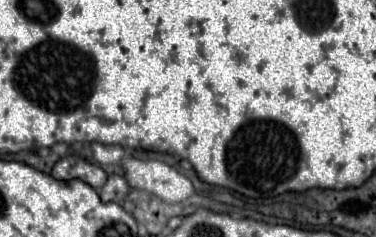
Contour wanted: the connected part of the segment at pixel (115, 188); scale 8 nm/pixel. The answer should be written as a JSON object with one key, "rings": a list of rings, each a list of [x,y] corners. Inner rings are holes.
{"rings":[[[112,174],[110,178],[108,178],[108,182],[102,186],[102,190],[100,190],[100,198],[104,200],[104,202],[122,202],[124,198],[126,198],[126,194],[128,194],[128,182],[124,180],[124,176],[118,176],[118,174]]]}

